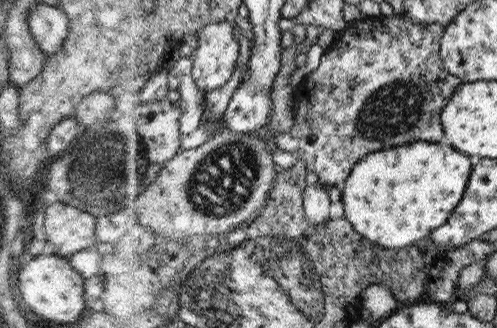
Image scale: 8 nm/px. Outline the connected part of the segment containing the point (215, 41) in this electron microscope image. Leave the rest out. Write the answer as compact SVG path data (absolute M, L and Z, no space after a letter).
M225 20L199 31L201 43L193 55L193 74L199 87L215 91L229 83L241 59L241 43L235 35L237 24Z

